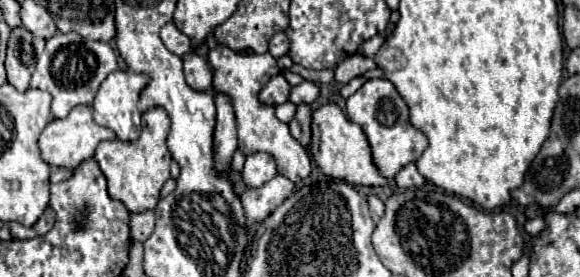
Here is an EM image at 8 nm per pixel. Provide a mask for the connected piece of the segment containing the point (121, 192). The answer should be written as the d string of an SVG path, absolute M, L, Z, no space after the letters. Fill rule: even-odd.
M157 107L143 113L143 131L137 143L123 143L119 139L103 141L95 151L95 161L99 163L107 179L109 197L121 201L129 209L129 213L153 211L159 201L159 193L163 183L169 179L169 165L171 165L171 153L165 145L167 133L169 133L169 117L161 107Z

